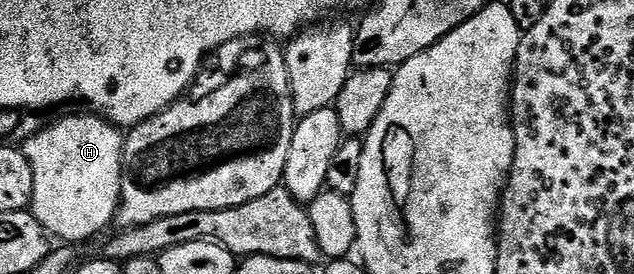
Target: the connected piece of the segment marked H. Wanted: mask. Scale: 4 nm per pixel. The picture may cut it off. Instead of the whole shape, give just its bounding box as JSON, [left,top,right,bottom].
[24,115,124,243]

